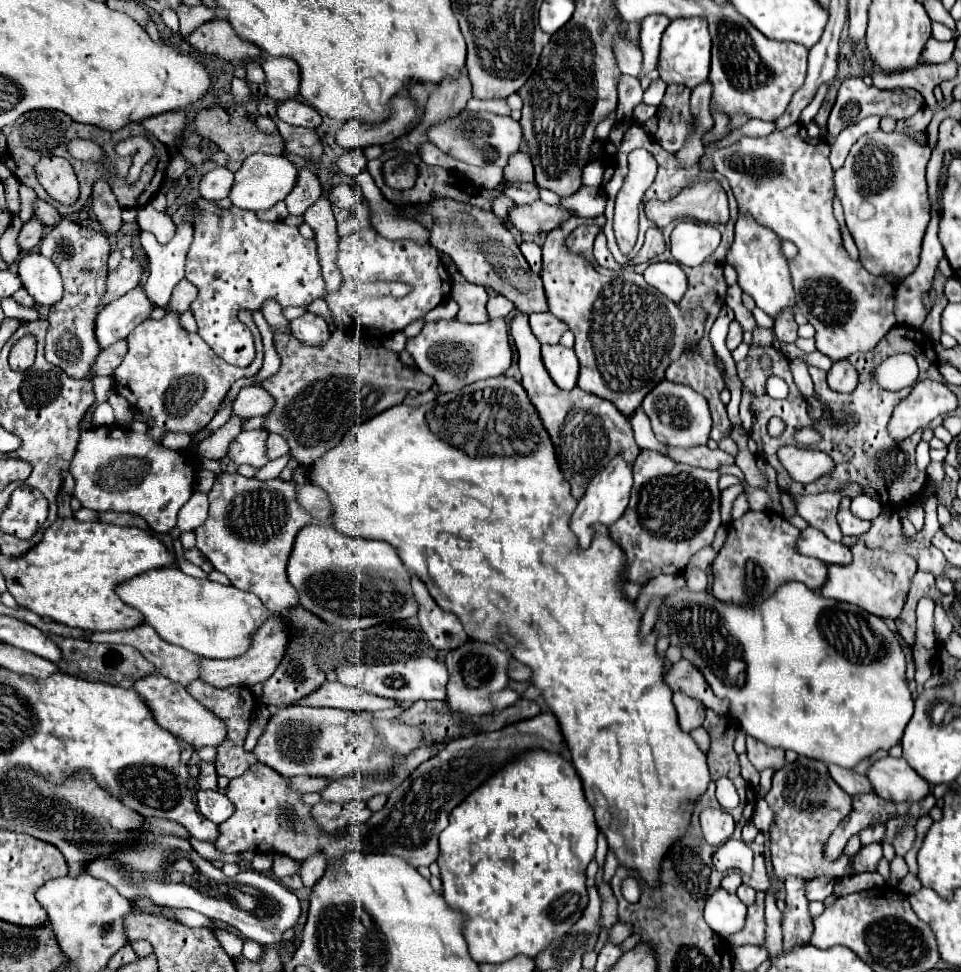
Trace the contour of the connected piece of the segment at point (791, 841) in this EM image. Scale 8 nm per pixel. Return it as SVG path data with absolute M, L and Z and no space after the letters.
M798 758L796 762L786 764L774 774L772 790L764 800L774 812L774 822L770 824L770 852L780 882L786 882L788 876L804 880L818 876L844 878L852 872L850 866L854 856L840 854L834 862L828 862L824 856L828 836L852 810L852 798L832 780L826 764L810 758Z

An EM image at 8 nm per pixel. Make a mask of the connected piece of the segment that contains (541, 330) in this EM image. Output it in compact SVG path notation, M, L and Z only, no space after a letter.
M546 312L546 314L534 314L530 316L530 328L534 332L534 336L542 342L542 344L556 344L560 340L560 336L568 330L566 324L562 324L562 320L558 320L554 314Z

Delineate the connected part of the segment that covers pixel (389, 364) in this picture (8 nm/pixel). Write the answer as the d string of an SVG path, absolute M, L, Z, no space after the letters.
M342 330L332 332L330 340L320 346L300 344L300 340L290 334L274 334L274 344L282 366L262 384L262 388L276 398L264 430L282 434L290 446L290 454L302 466L314 464L324 452L338 446L350 428L402 404L408 390L426 392L434 386L430 376L404 366L398 354L382 346L364 348Z

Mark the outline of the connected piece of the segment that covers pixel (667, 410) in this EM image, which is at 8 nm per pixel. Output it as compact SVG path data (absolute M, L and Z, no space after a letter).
M662 380L642 402L644 412L648 414L652 422L652 430L656 438L674 448L692 448L692 446L702 446L710 438L710 428L712 428L712 418L708 412L708 404L698 392L692 388L686 388L682 384L670 384L668 380Z

